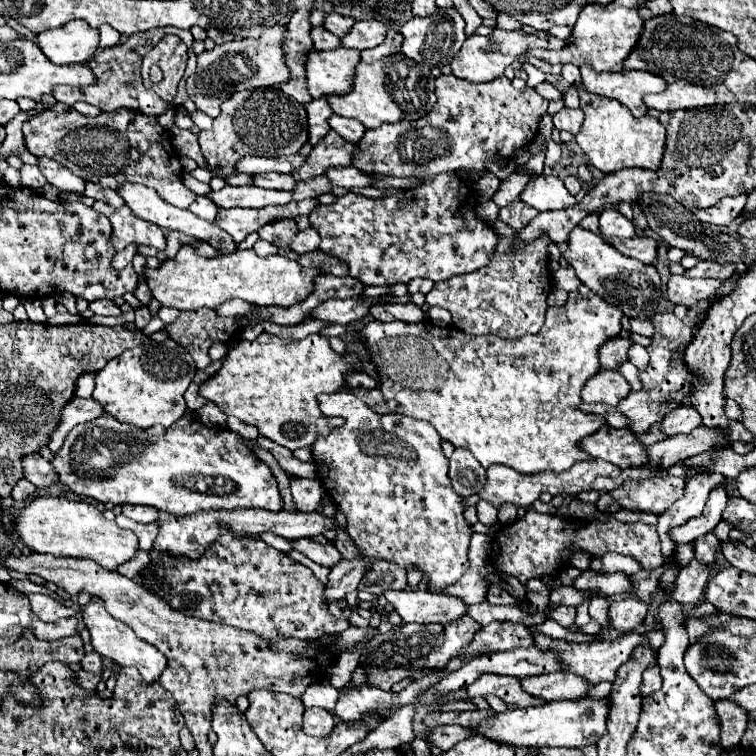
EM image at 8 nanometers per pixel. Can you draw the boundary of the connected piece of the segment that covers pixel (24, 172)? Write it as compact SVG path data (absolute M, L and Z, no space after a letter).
M24 164L24 168L20 170L20 176L22 176L22 186L26 186L26 188L42 188L46 184L46 178L38 170L38 166Z

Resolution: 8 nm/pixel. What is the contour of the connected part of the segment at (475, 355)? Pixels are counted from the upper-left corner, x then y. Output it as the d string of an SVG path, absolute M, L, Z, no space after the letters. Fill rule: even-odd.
M582 286L580 290L570 292L570 298L568 298L568 302L564 306L546 310L546 322L544 322L544 326L542 326L542 330L538 334L526 334L526 336L522 336L518 340L504 340L504 338L490 338L490 336L472 336L472 334L466 334L466 332L458 330L456 326L440 328L440 326L436 326L432 322L410 324L410 322L402 322L402 320L394 320L394 322L388 322L388 324L374 320L366 328L362 328L362 332L358 336L362 336L366 340L368 350L370 350L370 358L372 358L372 362L376 364L376 368L380 372L382 392L386 392L388 398L394 398L400 404L400 408L398 408L400 414L430 422L444 440L452 442L454 446L468 448L474 454L474 458L484 468L488 468L488 464L504 464L504 466L510 466L510 468L518 470L520 474L536 474L536 472L544 472L544 470L550 470L550 468L554 472L562 472L562 470L568 470L578 460L590 460L590 454L586 454L580 448L580 440L590 436L590 434L594 434L594 432L598 432L606 424L602 422L602 418L598 418L594 414L582 412L580 410L580 400L576 400L576 398L570 400L570 396L576 396L576 392L582 390L586 380L602 370L602 366L598 362L598 350L600 350L600 346L604 342L608 342L610 338L616 338L620 334L620 330L622 330L620 328L620 318L622 318L622 310L618 306L612 306L612 304L604 302L590 288Z

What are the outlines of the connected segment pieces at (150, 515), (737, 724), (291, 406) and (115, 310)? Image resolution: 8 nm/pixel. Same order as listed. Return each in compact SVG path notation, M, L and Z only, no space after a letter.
M122 506L122 514L138 524L150 524L158 518L158 508L154 506Z
M718 700L714 706L722 724L720 742L725 750L731 750L739 745L744 734L744 728L748 724L748 710L742 710L742 706L730 700Z
M260 334L254 342L240 340L226 356L226 362L216 372L216 376L202 384L200 394L214 402L224 414L236 416L246 424L258 428L258 432L272 442L286 446L290 450L312 446L318 436L326 436L332 428L342 426L344 418L328 418L318 406L318 394L336 392L344 386L344 378L350 372L360 372L360 356L356 352L338 354L330 348L328 340L320 334L310 334L304 340L284 340L272 334Z
M94 300L90 302L88 308L100 316L120 316L122 314L122 310L112 300Z

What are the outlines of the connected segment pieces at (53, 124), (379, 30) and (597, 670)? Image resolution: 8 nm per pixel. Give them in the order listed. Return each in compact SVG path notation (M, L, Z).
M58 102L24 122L22 132L26 148L34 156L52 158L86 182L106 188L118 188L126 182L142 184L155 189L164 201L182 209L187 209L196 198L196 194L184 186L181 175L176 172L178 168L172 168L172 160L178 159L176 150L170 142L170 132L158 124L156 116L122 108L90 118Z
M374 18L356 22L352 26L352 30L348 32L348 36L342 38L342 46L344 48L358 48L358 50L374 48L386 38L386 32L390 28L392 28L392 24L380 22L380 20L374 20Z
M654 628L650 632L644 632L644 634L638 634L638 632L630 632L630 634L622 634L614 640L608 640L608 642L582 642L582 644L570 644L570 642L564 642L564 640L552 640L544 634L536 634L536 646L540 646L542 650L558 650L560 654L560 660L566 668L566 672L574 672L574 674L580 674L582 678L586 678L588 682L592 684L600 684L600 682L614 682L616 678L616 672L618 672L618 666L626 664L630 660L630 656L634 656L634 650L638 646L650 646L654 650L654 658L658 656L658 648L662 646L664 642L664 634L660 628Z

